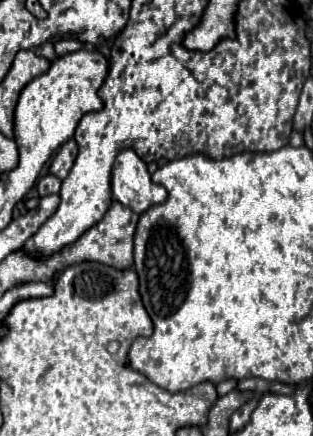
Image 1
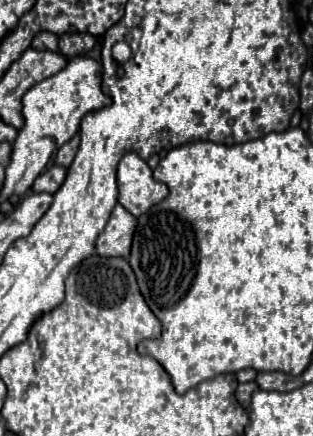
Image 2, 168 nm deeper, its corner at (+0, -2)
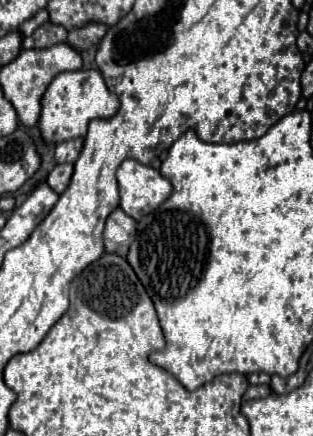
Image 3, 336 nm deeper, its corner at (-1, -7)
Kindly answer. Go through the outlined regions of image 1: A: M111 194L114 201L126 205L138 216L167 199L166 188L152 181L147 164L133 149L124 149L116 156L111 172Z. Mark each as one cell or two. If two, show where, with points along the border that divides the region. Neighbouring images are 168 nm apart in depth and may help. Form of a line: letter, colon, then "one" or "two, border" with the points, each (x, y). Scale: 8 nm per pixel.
A: one

